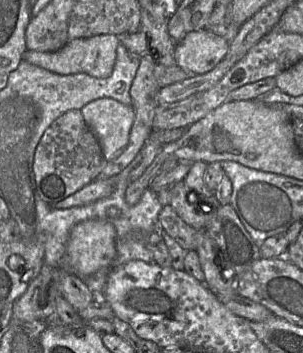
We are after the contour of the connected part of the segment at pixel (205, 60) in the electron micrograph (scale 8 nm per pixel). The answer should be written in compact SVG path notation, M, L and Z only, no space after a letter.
M207 30L191 31L174 49L176 64L184 71L199 75L212 70L225 58L229 42Z

